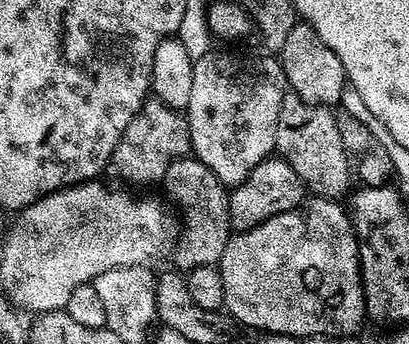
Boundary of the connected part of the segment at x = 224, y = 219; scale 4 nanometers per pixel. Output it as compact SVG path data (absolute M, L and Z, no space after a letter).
M193 155L178 157L169 167L169 171L165 171L161 185L162 188L167 188L168 195L183 208L181 232L173 246L173 258L175 257L176 263L180 265L176 266L183 271L190 271L206 265L218 266L219 261L225 255L225 247L233 236L229 219L228 186L223 185L221 179L217 179L217 175L213 175L213 171L209 171L209 167L205 167L205 163L201 163Z

